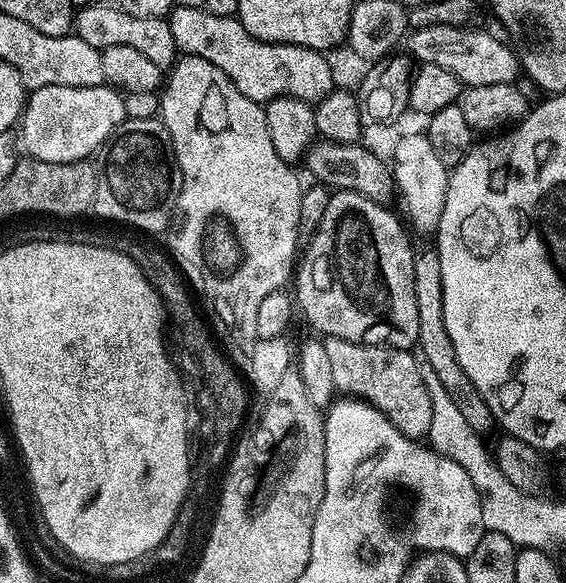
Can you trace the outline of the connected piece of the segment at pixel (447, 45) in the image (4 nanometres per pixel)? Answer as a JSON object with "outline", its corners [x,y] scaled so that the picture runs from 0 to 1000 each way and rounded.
{"outline":[[[760,45],[733,50],[723,57],[719,87],[723,94],[740,108],[779,113],[799,127],[806,127],[811,139],[825,149],[841,146],[883,146],[910,142],[920,129],[920,105],[910,84],[869,57],[843,48],[809,48],[795,45]]]}

